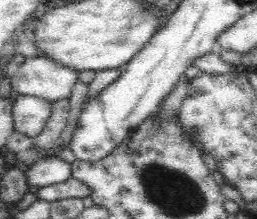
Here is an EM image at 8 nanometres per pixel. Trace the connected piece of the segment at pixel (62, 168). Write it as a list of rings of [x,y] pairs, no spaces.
[[[49,157],[37,162],[31,166],[23,167],[23,175],[27,186],[44,187],[53,184],[59,184],[71,177],[70,163],[66,163],[61,158]]]

